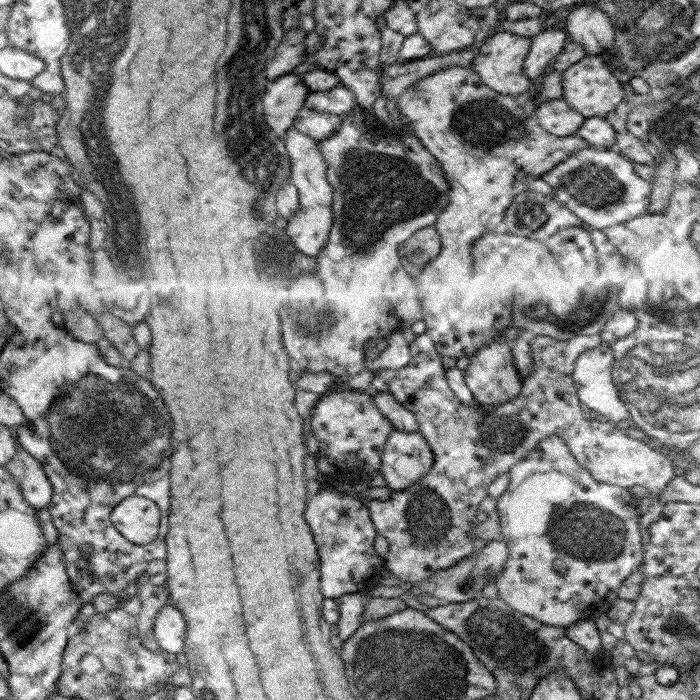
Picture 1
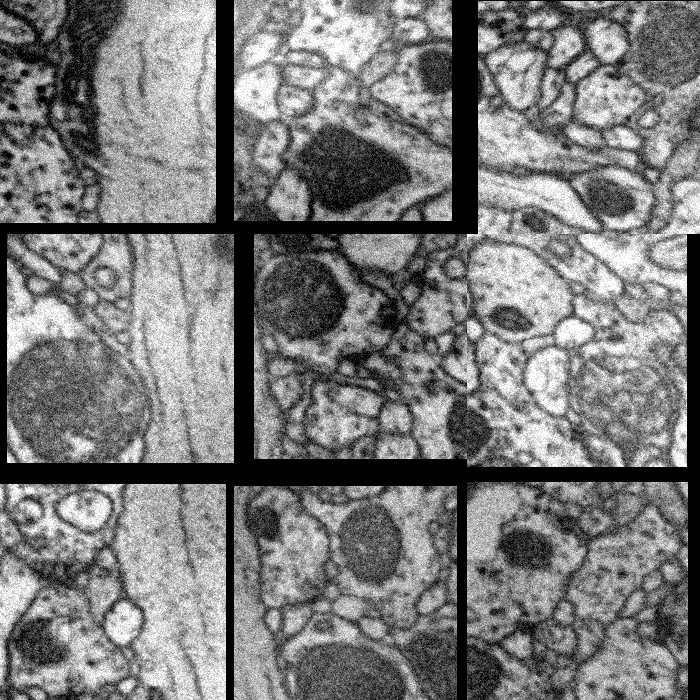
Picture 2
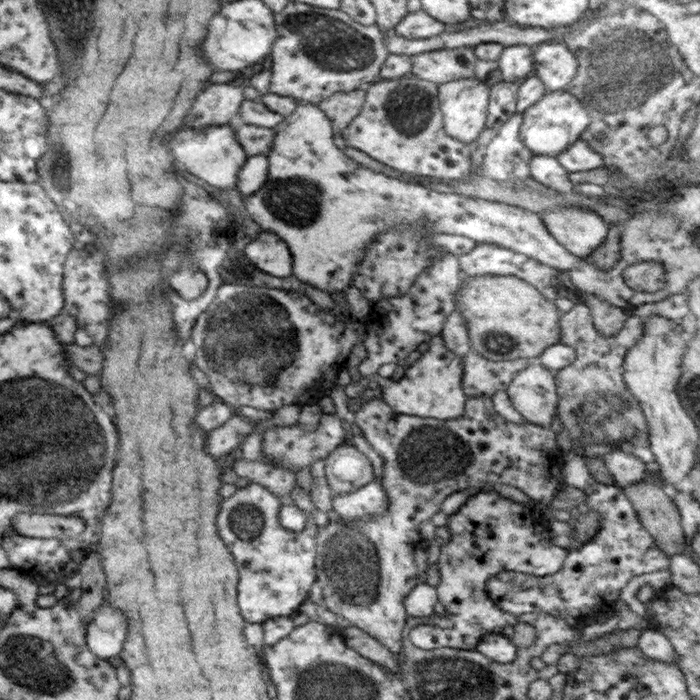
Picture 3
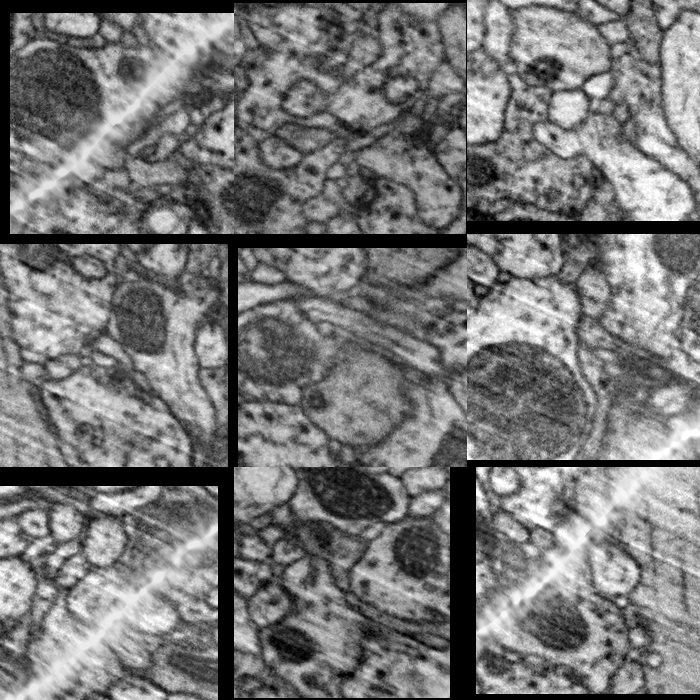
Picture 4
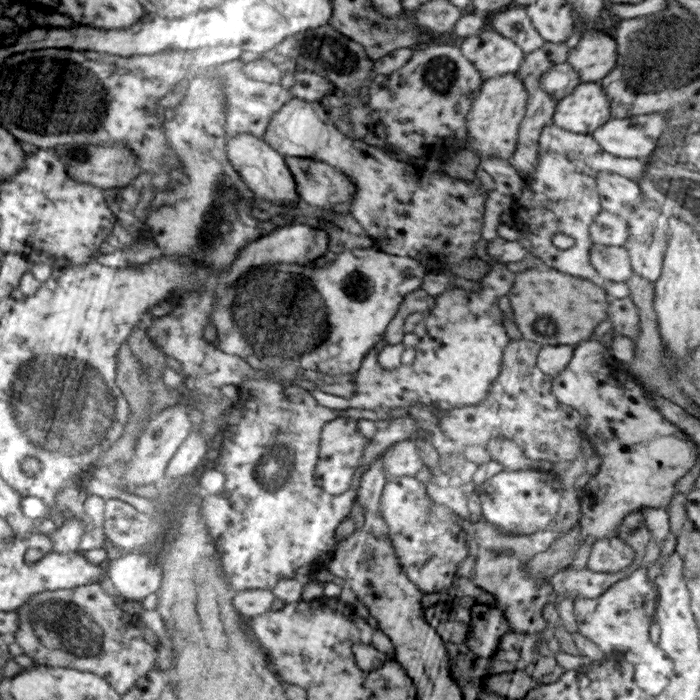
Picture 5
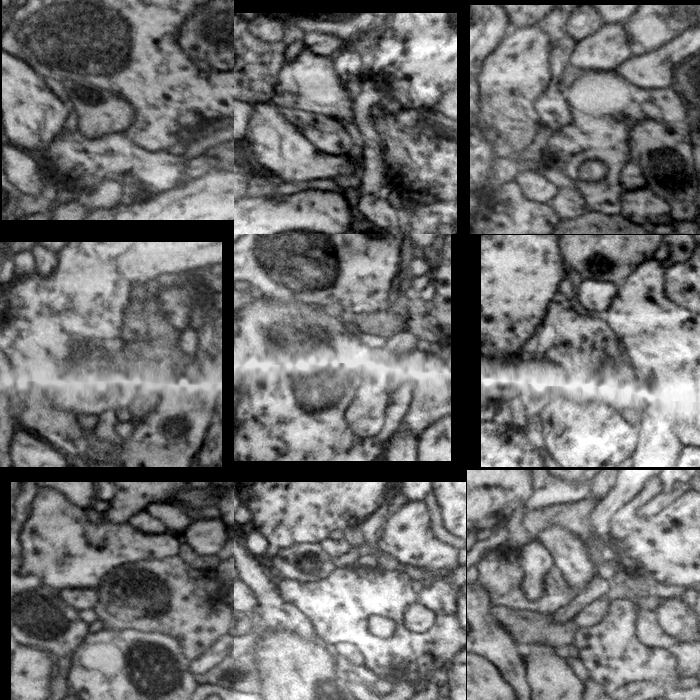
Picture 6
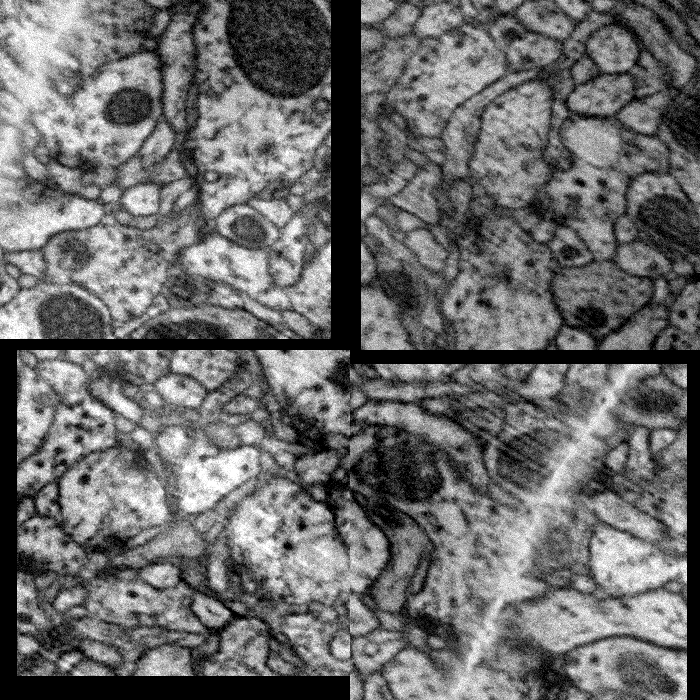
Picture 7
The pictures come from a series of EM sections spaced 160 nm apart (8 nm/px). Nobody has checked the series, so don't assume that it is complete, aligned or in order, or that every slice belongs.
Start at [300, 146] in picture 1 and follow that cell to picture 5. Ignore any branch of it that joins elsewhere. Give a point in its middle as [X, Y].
[44, 367]

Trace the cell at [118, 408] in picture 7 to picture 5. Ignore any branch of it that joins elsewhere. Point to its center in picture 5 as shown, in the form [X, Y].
[271, 522]

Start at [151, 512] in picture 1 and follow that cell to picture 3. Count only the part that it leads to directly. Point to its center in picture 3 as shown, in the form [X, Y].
[32, 526]

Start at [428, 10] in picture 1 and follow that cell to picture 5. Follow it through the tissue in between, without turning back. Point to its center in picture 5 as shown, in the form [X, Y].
[492, 55]

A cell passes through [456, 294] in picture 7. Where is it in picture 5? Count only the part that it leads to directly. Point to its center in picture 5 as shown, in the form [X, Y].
[454, 364]

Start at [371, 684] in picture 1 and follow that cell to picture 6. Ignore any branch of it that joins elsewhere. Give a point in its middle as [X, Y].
[338, 607]

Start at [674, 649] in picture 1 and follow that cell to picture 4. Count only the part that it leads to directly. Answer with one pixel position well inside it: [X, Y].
[411, 49]

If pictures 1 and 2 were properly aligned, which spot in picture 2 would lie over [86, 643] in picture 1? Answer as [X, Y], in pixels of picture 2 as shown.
[32, 636]

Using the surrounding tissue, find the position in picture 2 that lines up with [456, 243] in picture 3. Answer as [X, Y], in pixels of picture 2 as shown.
[501, 220]

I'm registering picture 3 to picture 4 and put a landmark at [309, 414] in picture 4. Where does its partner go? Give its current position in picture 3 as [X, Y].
[43, 195]

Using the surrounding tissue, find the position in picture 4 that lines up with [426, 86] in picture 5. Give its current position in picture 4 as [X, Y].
[401, 557]

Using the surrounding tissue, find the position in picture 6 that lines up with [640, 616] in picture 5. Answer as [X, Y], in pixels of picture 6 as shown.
[699, 548]

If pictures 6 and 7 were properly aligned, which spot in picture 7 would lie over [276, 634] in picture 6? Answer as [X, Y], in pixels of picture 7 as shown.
[222, 299]

